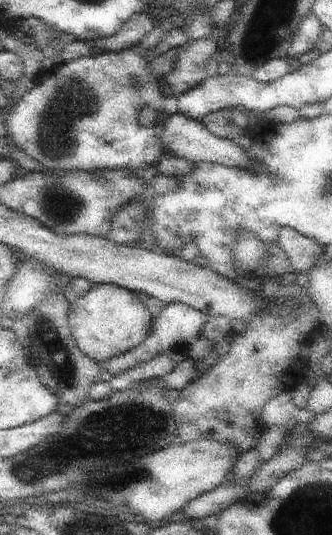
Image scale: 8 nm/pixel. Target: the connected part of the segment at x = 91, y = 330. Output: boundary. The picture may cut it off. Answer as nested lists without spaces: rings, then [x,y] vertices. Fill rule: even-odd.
[[[94,284],[70,304],[68,313],[68,324],[78,348],[101,365],[145,341],[153,323],[154,317],[139,300],[138,293],[114,284]]]

